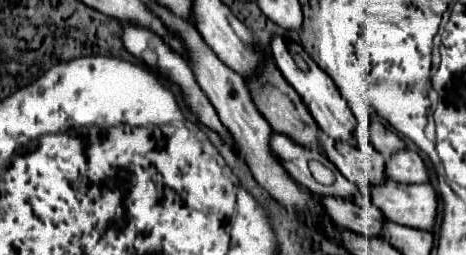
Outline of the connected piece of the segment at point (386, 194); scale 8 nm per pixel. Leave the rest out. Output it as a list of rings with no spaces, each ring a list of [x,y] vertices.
[[[382,184],[380,194],[372,202],[388,216],[388,220],[434,232],[438,218],[438,194],[430,184]]]

